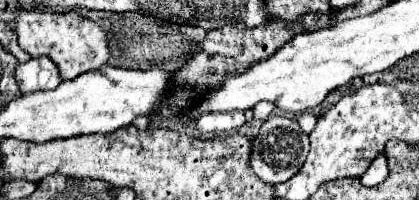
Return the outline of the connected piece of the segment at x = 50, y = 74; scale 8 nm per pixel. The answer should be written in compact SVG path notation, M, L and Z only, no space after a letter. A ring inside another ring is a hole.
M48 56L30 58L16 68L16 82L22 94L36 90L54 90L62 80L56 64Z

